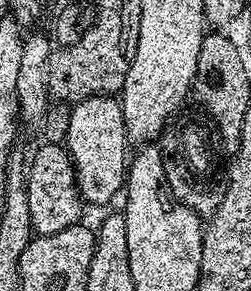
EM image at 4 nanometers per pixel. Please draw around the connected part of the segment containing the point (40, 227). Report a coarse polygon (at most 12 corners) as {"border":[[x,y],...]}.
{"border":[[64,144],[26,164],[36,236],[81,223],[86,205]]}

